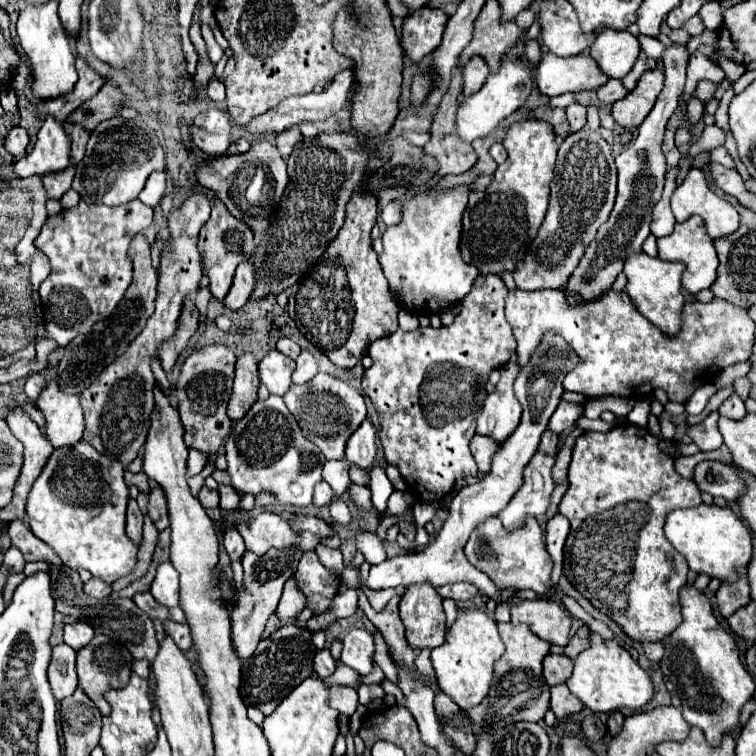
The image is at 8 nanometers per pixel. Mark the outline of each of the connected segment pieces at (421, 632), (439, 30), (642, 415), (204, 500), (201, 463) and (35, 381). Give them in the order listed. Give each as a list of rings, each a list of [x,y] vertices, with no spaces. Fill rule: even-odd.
[[[429,581],[411,583],[405,589],[399,609],[407,641],[415,649],[433,649],[445,641],[445,611],[441,601],[443,597]]]
[[[423,7],[413,11],[403,23],[401,45],[405,53],[413,61],[421,61],[429,57],[443,39],[447,19],[449,19],[447,13],[441,9]]]
[[[649,399],[637,401],[633,411],[627,415],[627,421],[639,427],[647,427],[647,417],[649,417]]]
[[[201,487],[201,491],[199,491],[199,497],[197,497],[199,501],[201,501],[201,505],[205,507],[205,509],[209,509],[209,507],[219,507],[219,493],[215,491],[215,489],[209,489],[209,487]]]
[[[189,449],[189,461],[187,461],[189,475],[201,473],[201,469],[203,469],[205,465],[207,465],[207,455],[201,453],[199,449]]]
[[[33,373],[33,375],[27,379],[27,383],[25,383],[25,393],[27,393],[29,401],[37,401],[37,397],[39,397],[39,393],[45,389],[45,385],[47,385],[45,377],[39,375],[39,373]]]

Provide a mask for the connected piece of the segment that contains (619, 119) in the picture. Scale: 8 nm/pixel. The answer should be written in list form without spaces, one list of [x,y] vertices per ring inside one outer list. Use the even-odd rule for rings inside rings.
[[[647,71],[625,99],[613,103],[611,115],[621,129],[633,131],[643,123],[663,89],[663,79],[661,71]]]

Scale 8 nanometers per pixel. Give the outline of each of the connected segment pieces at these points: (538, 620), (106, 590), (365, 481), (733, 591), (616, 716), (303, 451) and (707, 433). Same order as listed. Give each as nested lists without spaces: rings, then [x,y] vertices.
[[[533,599],[521,601],[511,609],[511,623],[513,625],[525,623],[537,637],[559,647],[567,647],[573,621],[561,603]]]
[[[93,577],[93,579],[89,579],[89,581],[85,583],[83,591],[85,591],[89,597],[95,597],[95,599],[105,599],[105,597],[109,597],[111,587],[109,587],[109,585],[105,585],[103,581],[97,581],[97,579]]]
[[[349,463],[349,477],[351,477],[351,481],[353,481],[353,483],[369,487],[369,471],[367,471],[367,469],[361,469],[359,465]]]
[[[743,577],[743,581],[739,581],[737,585],[721,585],[715,597],[717,597],[717,609],[719,609],[719,613],[723,617],[729,617],[739,607],[745,607],[751,601],[747,579]]]
[[[611,713],[609,719],[607,719],[607,729],[609,729],[609,735],[615,737],[621,729],[623,729],[623,715],[621,713]]]
[[[271,395],[265,401],[257,401],[241,421],[237,421],[225,441],[225,457],[227,457],[227,475],[231,477],[231,485],[243,493],[243,495],[253,495],[259,497],[261,493],[269,493],[279,507],[295,507],[303,509],[309,507],[313,501],[313,487],[323,479],[323,463],[325,457],[317,445],[307,441],[295,421],[295,417],[289,413],[285,407],[283,399],[277,395]]]
[[[711,413],[705,421],[701,421],[699,425],[689,427],[689,437],[693,439],[693,443],[701,449],[701,451],[715,451],[723,445],[721,441],[721,433],[717,431],[717,419],[719,413]]]

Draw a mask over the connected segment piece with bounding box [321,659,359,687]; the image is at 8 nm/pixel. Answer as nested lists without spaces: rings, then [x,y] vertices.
[[[337,659],[335,663],[337,663],[337,669],[335,669],[335,673],[333,673],[329,679],[321,680],[332,685],[345,684],[349,685],[349,687],[353,687],[353,685],[355,685],[355,681],[359,679],[359,673],[357,673],[357,671],[353,671],[351,667],[347,667],[347,665],[345,665],[341,659]]]

